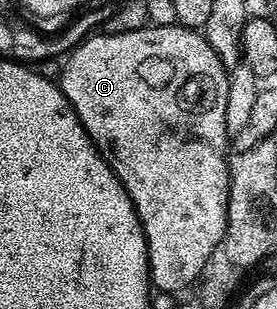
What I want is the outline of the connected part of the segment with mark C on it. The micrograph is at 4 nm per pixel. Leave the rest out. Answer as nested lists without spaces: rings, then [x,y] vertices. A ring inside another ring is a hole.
[[[154,25],[144,29],[127,31],[126,33],[102,32],[101,37],[90,35],[68,54],[65,66],[61,69],[59,84],[63,95],[71,103],[75,115],[83,123],[87,135],[95,143],[99,152],[108,154],[111,171],[123,183],[131,203],[141,220],[143,235],[147,243],[149,256],[149,280],[154,290],[162,289],[165,293],[177,293],[185,289],[193,280],[204,274],[206,266],[218,252],[219,246],[225,239],[225,224],[227,223],[227,207],[229,206],[229,163],[227,160],[227,97],[228,72],[225,71],[219,55],[212,50],[211,43],[204,32],[188,29],[182,25]]]

